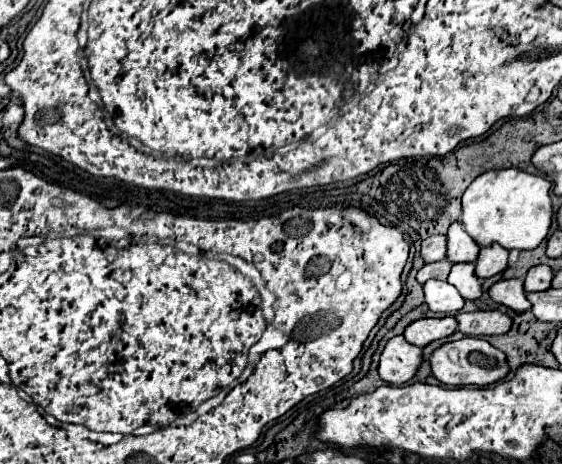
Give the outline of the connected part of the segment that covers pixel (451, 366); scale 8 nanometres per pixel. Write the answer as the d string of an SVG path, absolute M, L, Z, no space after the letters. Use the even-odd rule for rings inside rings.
M464 337L460 341L442 345L440 349L436 349L432 353L430 363L432 363L432 373L438 381L442 381L444 385L456 385L456 387L460 387L460 385L488 387L490 383L504 379L512 371L506 355L480 337Z

